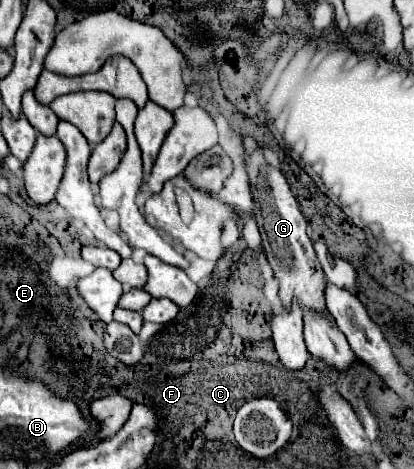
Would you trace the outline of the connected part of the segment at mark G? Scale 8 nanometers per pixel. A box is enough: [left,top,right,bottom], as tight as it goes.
[244,145,326,313]

